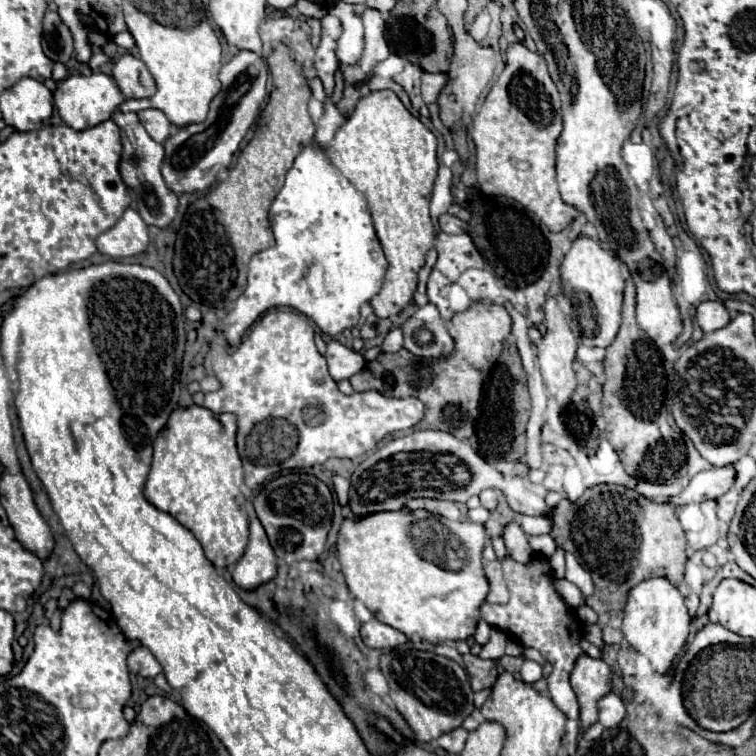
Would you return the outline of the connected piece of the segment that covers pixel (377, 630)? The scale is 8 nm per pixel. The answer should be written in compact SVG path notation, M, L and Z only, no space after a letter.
M371 619L361 625L361 639L367 647L381 649L381 651L393 649L407 641L407 637L403 633L395 631L393 627L385 625L385 623L379 623L377 619Z

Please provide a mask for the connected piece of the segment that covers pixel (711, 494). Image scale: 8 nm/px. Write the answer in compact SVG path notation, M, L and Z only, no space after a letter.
M715 467L709 471L697 473L687 489L683 489L677 497L667 499L671 505L687 505L687 503L701 503L707 499L717 499L727 493L735 483L733 467Z

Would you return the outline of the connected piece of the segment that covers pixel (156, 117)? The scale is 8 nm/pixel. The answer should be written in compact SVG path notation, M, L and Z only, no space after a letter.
M145 109L145 111L139 111L137 115L139 115L143 127L147 129L147 133L149 133L157 143L163 143L163 141L169 137L169 133L171 133L171 123L169 123L169 119L167 119L161 111L157 111L157 109Z

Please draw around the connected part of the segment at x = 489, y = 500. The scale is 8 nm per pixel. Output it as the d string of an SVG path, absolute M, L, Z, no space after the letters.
M485 489L485 491L479 495L479 499L481 499L481 505L483 505L485 509L489 509L489 511L493 511L493 509L497 507L497 491L495 491L495 489Z

